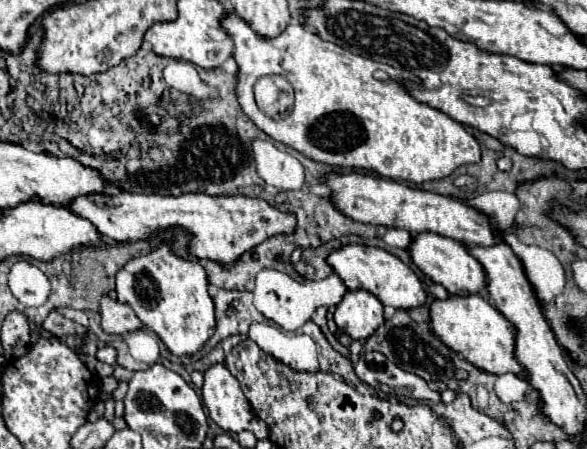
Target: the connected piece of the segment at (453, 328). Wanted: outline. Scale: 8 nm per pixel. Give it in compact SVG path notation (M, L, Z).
M480 294L450 296L444 300L432 300L430 304L432 332L454 352L462 354L468 362L480 370L492 374L522 374L522 366L514 358L514 326Z

